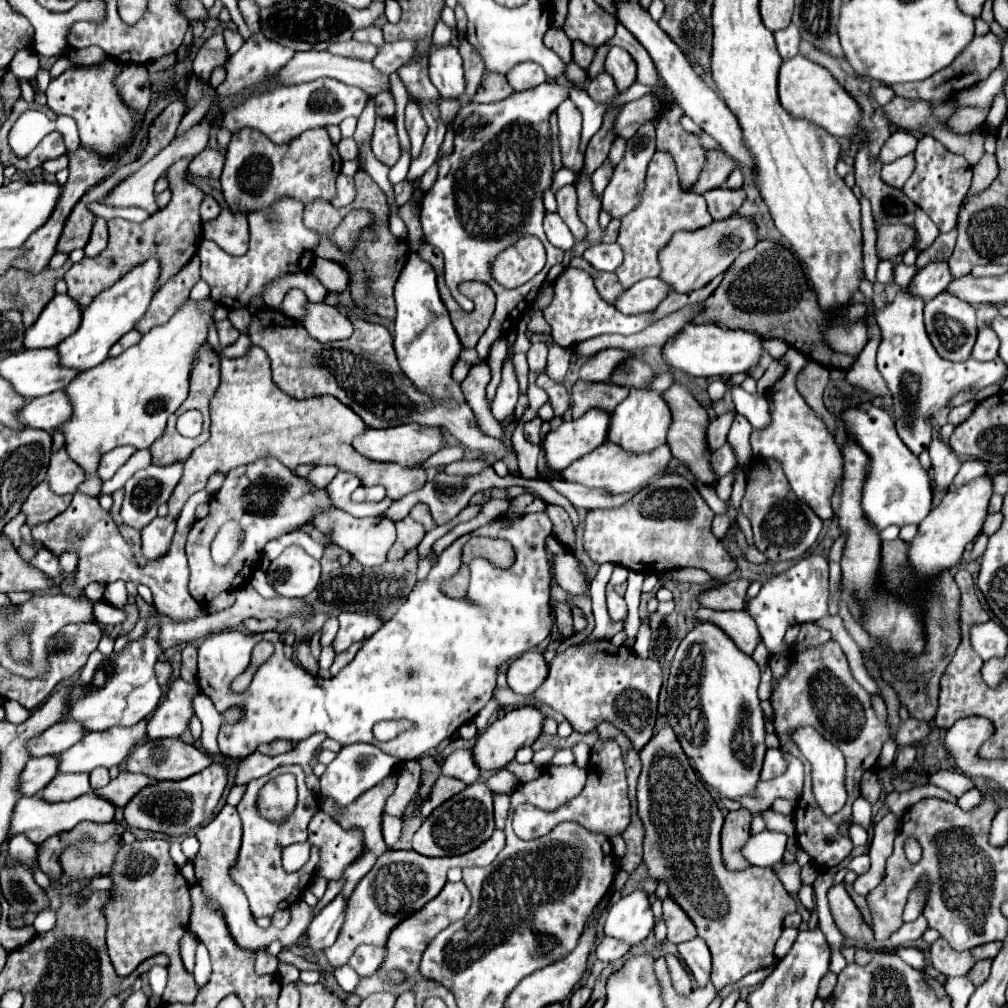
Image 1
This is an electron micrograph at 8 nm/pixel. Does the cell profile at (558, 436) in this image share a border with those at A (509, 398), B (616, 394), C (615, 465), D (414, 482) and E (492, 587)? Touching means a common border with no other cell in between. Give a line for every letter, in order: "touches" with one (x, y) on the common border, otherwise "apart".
A: apart
B: touches (593, 408)
C: touches (583, 456)
D: apart
E: apart

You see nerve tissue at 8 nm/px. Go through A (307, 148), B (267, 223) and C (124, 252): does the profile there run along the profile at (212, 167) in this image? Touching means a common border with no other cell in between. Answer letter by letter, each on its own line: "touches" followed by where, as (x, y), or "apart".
A: touches (223, 165)
B: apart
C: touches (189, 164)

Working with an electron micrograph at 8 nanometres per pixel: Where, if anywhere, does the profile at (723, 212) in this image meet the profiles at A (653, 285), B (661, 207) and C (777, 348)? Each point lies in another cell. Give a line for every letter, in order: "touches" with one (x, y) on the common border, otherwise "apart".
A: apart
B: touches (706, 207)
C: apart

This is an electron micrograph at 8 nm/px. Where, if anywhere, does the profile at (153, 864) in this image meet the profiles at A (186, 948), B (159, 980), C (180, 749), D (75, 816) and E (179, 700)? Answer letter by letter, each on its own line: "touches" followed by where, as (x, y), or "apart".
A: touches (180, 954)
B: touches (165, 982)
C: apart
D: apart
E: apart

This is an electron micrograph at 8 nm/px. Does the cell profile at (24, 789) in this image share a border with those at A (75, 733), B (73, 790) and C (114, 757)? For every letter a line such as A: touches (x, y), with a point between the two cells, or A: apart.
A: touches (43, 756)
B: touches (48, 783)
C: touches (57, 764)

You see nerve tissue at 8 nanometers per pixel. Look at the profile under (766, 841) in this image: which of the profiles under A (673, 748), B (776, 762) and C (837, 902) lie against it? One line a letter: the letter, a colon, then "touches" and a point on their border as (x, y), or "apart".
A: touches (760, 866)
B: apart
C: apart

